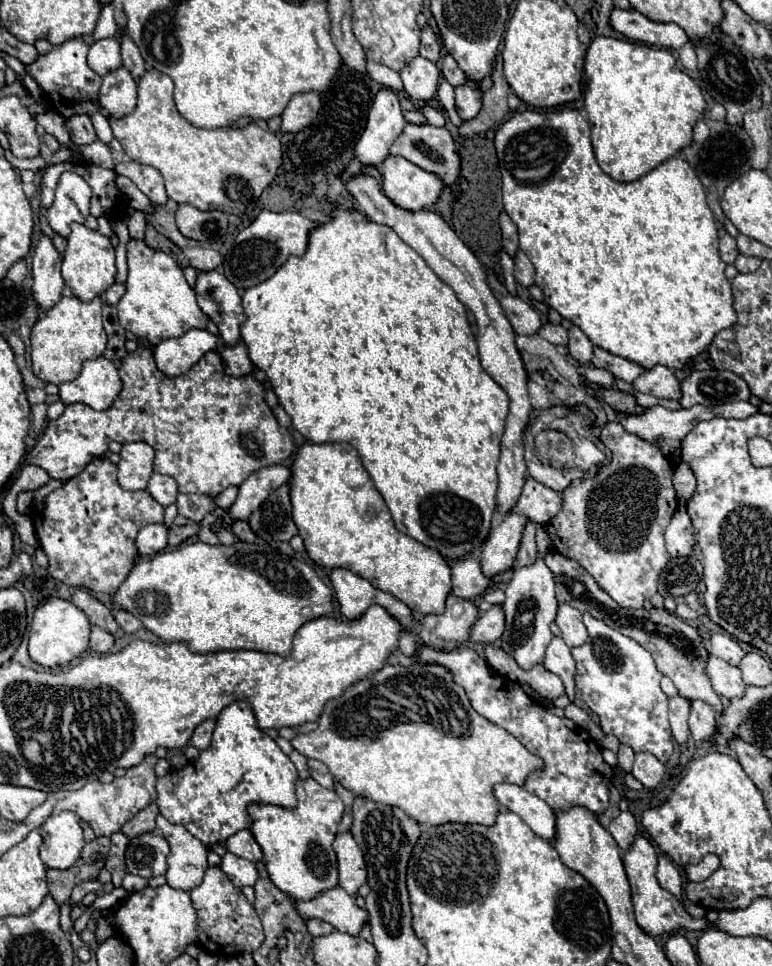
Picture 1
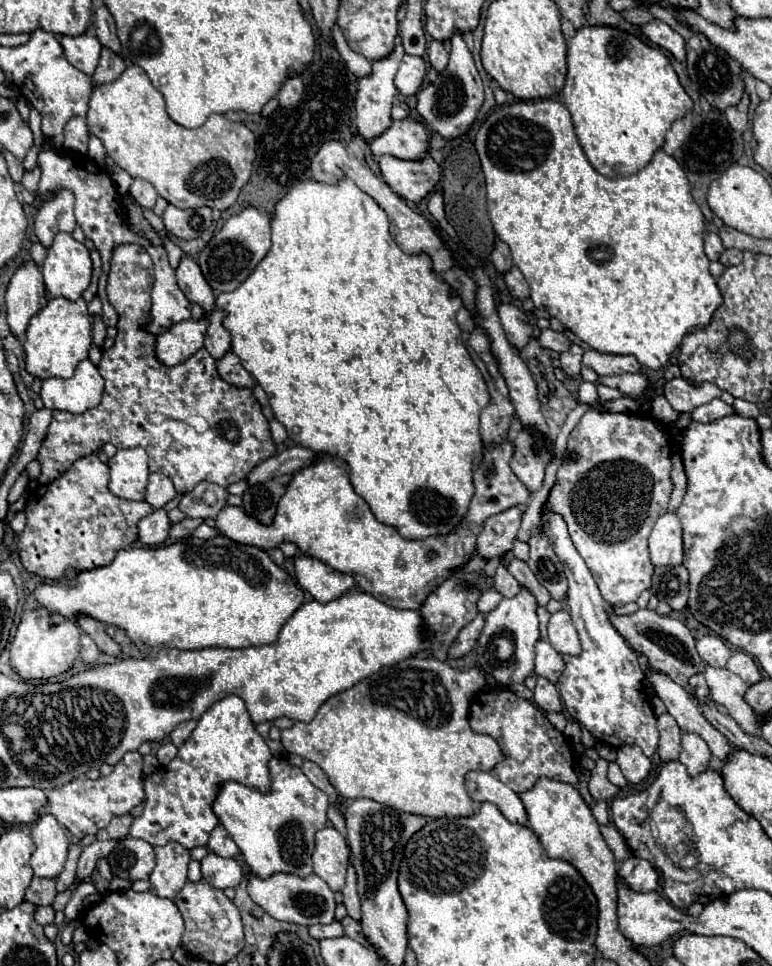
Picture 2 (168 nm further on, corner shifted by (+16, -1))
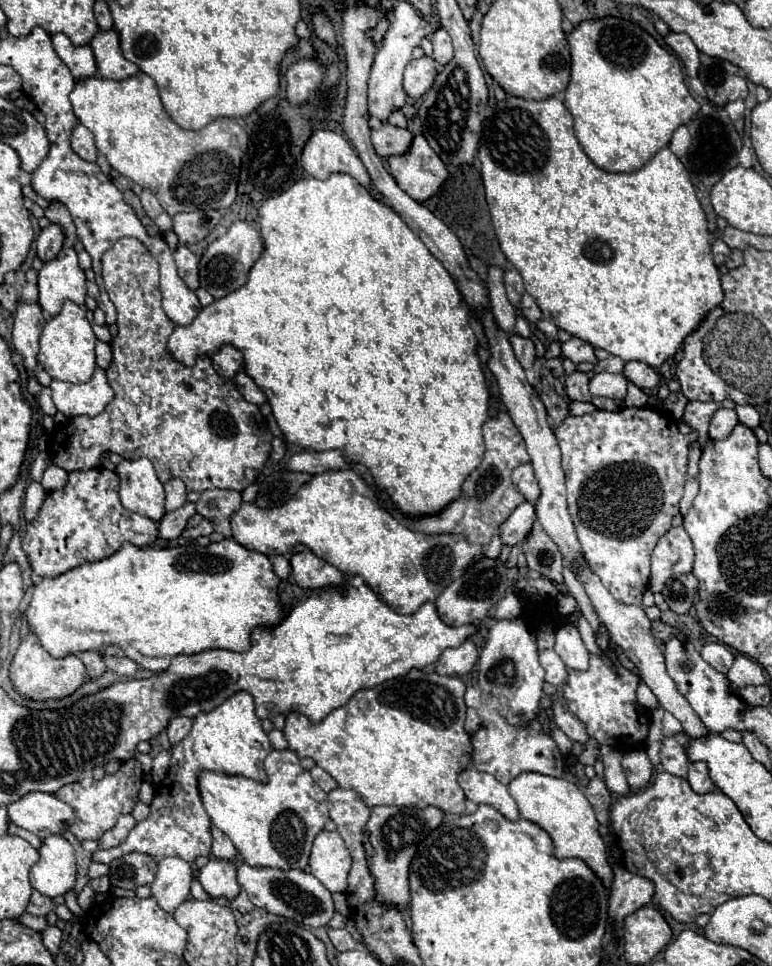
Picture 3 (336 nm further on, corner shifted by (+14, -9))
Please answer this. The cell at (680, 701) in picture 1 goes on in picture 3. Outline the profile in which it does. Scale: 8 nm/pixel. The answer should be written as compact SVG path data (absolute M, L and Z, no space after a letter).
M684 732L666 736L660 748L660 764L666 772L674 774L674 776L686 776L688 772L688 742L690 738Z

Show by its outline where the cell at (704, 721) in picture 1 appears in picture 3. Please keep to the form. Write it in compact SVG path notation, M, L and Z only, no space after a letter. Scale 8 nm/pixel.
M690 762L690 766L688 766L688 782L690 782L692 790L698 792L698 794L706 794L706 792L716 790L714 782L710 780L706 762Z

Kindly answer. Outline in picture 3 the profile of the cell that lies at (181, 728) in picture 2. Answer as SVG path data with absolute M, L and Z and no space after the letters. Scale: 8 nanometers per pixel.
M184 716L174 718L174 720L168 724L168 728L166 728L168 738L170 738L170 744L176 746L178 742L182 742L182 738L186 738L186 734L190 732L190 726L192 726L192 720L190 720L190 718L184 718Z

